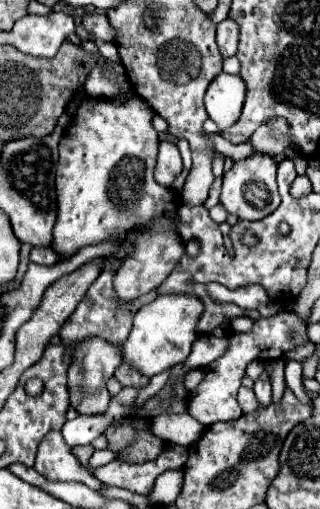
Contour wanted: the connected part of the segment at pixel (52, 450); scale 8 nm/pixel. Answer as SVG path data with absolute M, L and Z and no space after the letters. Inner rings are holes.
M48 432L38 448L34 470L50 480L80 480L92 490L102 486L100 480L90 476L90 472L80 466L78 458L72 456L70 446L64 442L60 432Z

